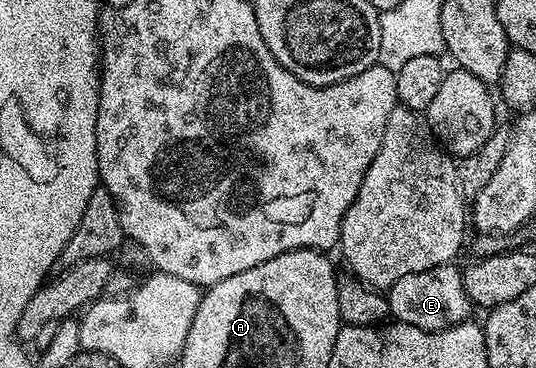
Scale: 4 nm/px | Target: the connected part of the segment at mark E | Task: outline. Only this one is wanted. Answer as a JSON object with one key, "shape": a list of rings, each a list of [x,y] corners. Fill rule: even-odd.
{"shape":[[[445,263],[436,269],[424,269],[424,273],[408,273],[388,288],[390,315],[397,322],[412,325],[425,331],[443,331],[471,318],[472,304],[464,289],[462,271]]]}

